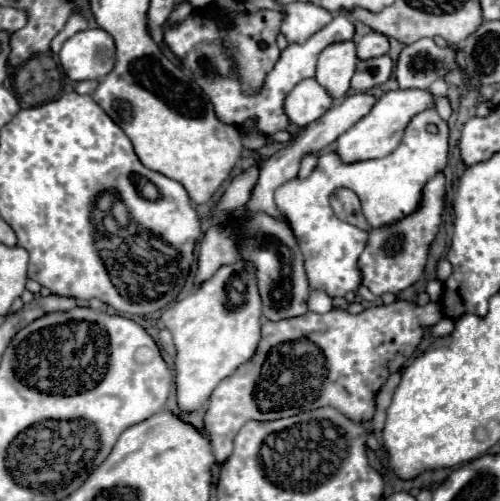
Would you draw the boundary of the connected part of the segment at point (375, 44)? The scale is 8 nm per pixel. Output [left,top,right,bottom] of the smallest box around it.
[357,33,389,59]

